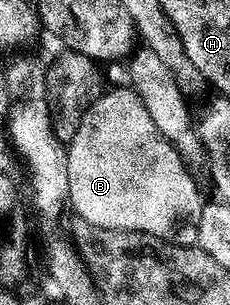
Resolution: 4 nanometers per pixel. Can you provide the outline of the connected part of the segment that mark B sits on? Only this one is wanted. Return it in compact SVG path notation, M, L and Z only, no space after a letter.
M124 86L102 94L85 111L85 117L79 122L79 130L67 149L67 175L70 179L68 203L77 211L76 215L80 219L111 230L146 232L173 242L189 242L196 237L203 199L193 182L194 175L155 128L133 88Z

